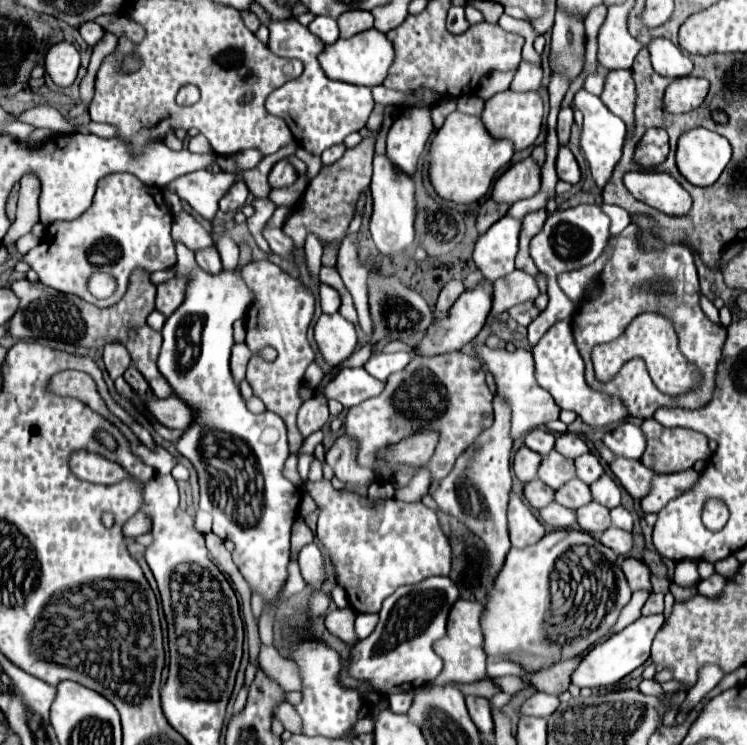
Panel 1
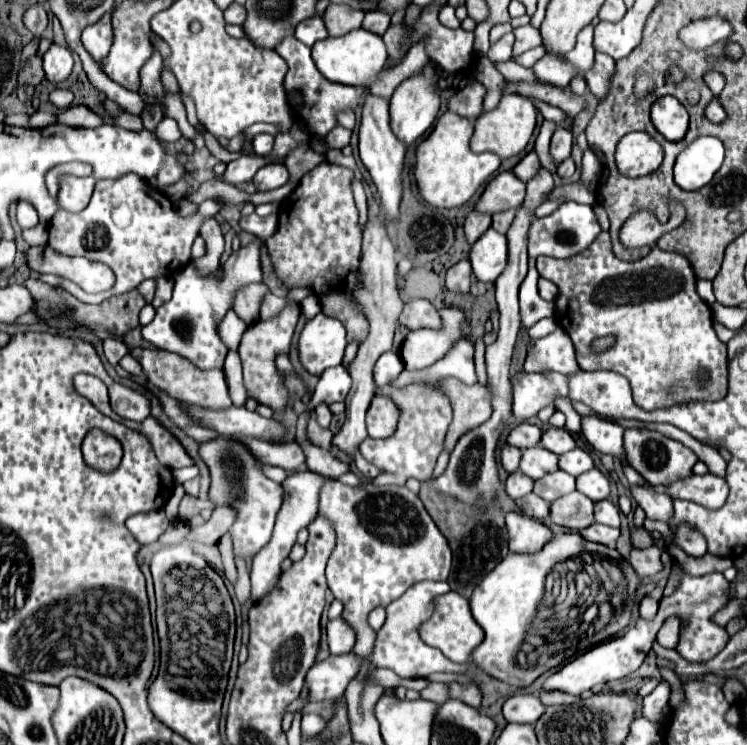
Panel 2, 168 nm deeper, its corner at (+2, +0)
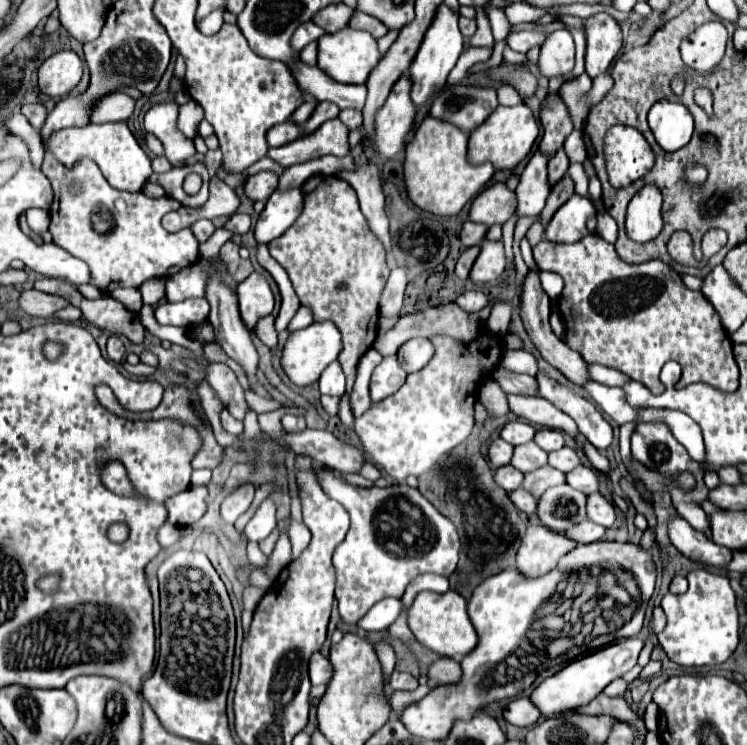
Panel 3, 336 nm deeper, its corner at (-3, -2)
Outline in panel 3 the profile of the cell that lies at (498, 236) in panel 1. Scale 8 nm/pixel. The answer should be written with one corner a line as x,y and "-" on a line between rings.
483,240
479,258
475,260
475,266
471,270
471,280
473,282
493,282
503,274
503,270
505,270
503,242

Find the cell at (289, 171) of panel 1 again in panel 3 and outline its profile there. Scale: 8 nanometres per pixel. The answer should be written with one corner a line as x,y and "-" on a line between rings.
259,172
247,178
245,194
251,200
267,200
275,192
277,182
279,182
279,176
275,172

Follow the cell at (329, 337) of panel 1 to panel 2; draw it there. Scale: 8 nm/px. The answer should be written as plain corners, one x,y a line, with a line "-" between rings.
324,314
306,322
298,338
300,364
306,372
320,376
326,368
342,364
346,350
346,330
340,320

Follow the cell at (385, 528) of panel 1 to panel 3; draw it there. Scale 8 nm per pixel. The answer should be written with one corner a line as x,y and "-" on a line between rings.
325,478
325,482
321,482
321,488
329,498
337,500
351,516
351,528
347,532
347,538
337,546
333,554
333,566
337,576
335,598
339,602
339,614
345,624
357,626
367,610
383,598
401,598
407,584
419,574
439,574
447,578
455,572
459,560
459,534
455,526
445,516
441,516
429,500
421,496
419,490
407,484
393,484
387,488
357,488
345,482
337,482
337,478

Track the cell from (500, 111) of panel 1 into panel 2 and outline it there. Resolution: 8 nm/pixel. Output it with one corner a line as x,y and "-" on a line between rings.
504,94
504,98
500,100
500,104
494,110
484,112
476,118
470,148
472,148
472,152
494,152
500,158
516,156
526,148
528,140
532,138
534,126
536,126
534,104
518,94

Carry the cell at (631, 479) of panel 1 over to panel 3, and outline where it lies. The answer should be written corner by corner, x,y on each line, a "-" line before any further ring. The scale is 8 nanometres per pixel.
679,514
667,520
667,532
671,544
689,560
711,566
725,566
727,562
731,562
731,550
725,550
723,546
717,546
713,540
705,538
701,532
691,528
691,524

